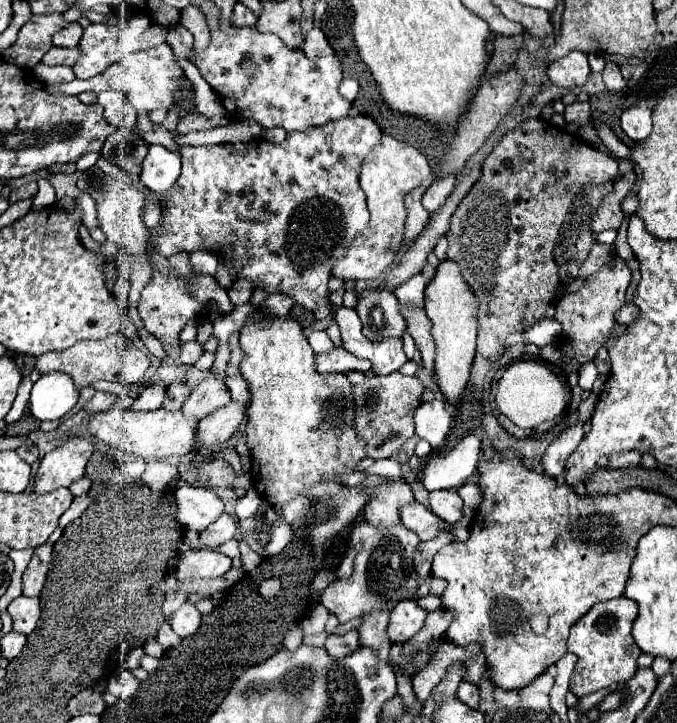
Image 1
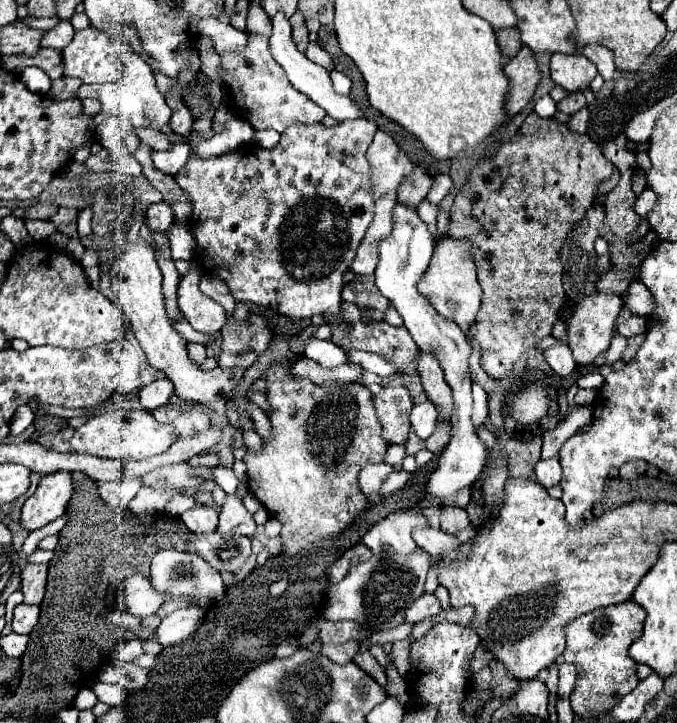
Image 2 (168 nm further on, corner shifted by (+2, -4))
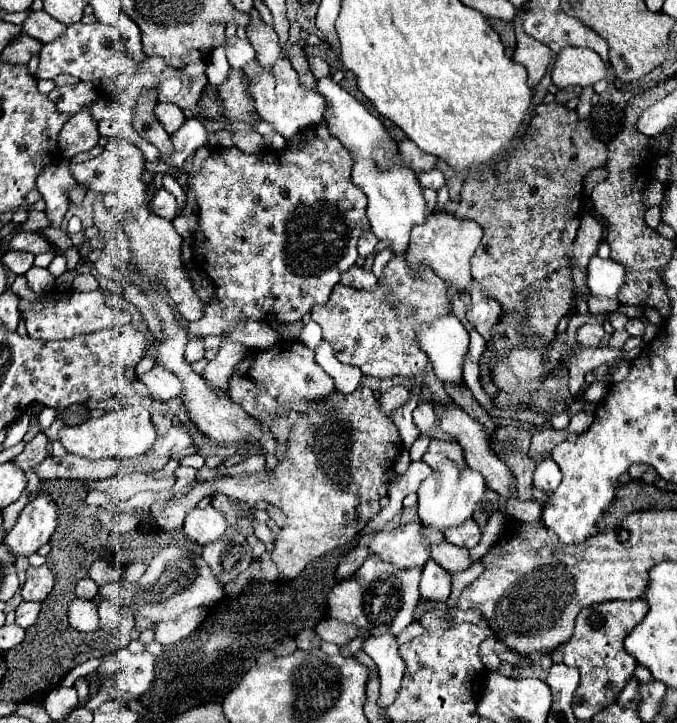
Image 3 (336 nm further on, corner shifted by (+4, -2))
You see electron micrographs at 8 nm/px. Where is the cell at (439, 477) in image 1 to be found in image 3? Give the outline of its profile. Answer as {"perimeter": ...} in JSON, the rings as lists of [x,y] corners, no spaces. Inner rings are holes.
{"perimeter":[[[472,328],[472,330],[469,332],[469,335],[469,356],[472,361],[479,362],[480,357],[485,350],[486,342],[475,328]]]}

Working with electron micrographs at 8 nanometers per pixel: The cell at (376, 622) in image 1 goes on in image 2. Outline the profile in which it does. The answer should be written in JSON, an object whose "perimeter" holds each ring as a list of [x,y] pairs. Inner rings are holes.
{"perimeter":[[[366,649],[366,651],[358,651],[358,653],[354,655],[354,661],[356,661],[356,665],[362,667],[368,675],[376,677],[376,681],[380,681],[382,687],[386,687],[386,671],[378,665],[378,661],[374,659],[374,655],[372,655],[368,649]]]}

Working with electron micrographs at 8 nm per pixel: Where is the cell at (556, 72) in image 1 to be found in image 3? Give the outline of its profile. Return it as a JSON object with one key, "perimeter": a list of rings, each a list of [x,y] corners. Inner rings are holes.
{"perimeter":[[[586,47],[562,49],[552,69],[552,83],[556,87],[568,87],[568,85],[586,87],[594,85],[604,77],[606,77],[604,61],[596,51]]]}

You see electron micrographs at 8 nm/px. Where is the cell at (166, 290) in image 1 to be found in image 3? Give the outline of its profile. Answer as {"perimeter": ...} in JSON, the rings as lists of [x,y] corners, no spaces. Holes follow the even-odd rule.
{"perimeter":[[[168,173],[168,175],[164,175],[164,189],[178,197],[178,213],[180,213],[180,211],[184,209],[184,205],[186,205],[186,193],[184,193],[184,187],[176,181],[174,175]]]}

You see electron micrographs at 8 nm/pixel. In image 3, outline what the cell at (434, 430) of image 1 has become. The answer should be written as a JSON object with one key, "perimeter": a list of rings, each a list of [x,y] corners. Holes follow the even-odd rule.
{"perimeter":[[[426,401],[420,403],[420,405],[414,409],[412,417],[414,417],[414,423],[416,423],[416,427],[420,429],[420,433],[430,431],[432,425],[434,425],[434,421],[436,421],[436,413],[434,413],[432,403],[426,403]]]}

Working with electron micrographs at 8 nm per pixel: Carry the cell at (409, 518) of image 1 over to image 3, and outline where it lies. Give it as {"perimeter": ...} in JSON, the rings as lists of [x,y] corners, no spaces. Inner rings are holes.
{"perimeter":[[[442,541],[438,545],[430,545],[430,557],[436,559],[448,573],[460,573],[472,565],[468,549],[450,545],[448,541]]]}

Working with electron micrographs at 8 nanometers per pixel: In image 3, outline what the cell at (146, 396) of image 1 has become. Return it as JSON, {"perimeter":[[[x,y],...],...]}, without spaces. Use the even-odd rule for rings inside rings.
{"perimeter":[[[154,365],[148,373],[144,373],[140,377],[140,381],[146,383],[152,399],[156,399],[156,401],[168,401],[182,393],[182,381],[178,379],[178,375],[174,375],[172,371],[164,369],[160,365]]]}

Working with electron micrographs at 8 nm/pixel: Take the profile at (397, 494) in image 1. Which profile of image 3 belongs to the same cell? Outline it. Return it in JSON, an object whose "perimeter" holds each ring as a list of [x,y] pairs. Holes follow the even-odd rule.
{"perimeter":[[[404,523],[392,531],[380,531],[370,537],[370,551],[380,555],[384,561],[394,563],[398,569],[424,567],[430,559],[430,545],[440,543],[444,539],[442,533],[434,533],[432,537],[420,535],[422,525]]]}

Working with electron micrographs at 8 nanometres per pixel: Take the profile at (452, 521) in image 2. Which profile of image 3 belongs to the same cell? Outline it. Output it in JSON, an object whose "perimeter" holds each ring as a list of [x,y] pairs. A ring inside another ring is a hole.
{"perimeter":[[[470,519],[470,521],[466,521],[466,525],[448,529],[448,531],[444,533],[444,537],[446,537],[446,541],[452,543],[452,545],[472,549],[472,547],[480,541],[480,527],[476,525],[474,519]]]}

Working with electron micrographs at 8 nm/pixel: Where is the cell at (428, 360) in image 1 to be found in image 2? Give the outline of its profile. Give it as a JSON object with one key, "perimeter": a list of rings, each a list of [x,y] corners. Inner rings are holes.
{"perimeter":[[[420,351],[420,357],[416,359],[416,369],[418,369],[422,387],[424,387],[424,393],[428,395],[428,399],[436,407],[440,407],[440,413],[444,419],[450,419],[452,393],[450,393],[448,383],[444,381],[444,373],[442,373],[438,359],[430,351]]]}

